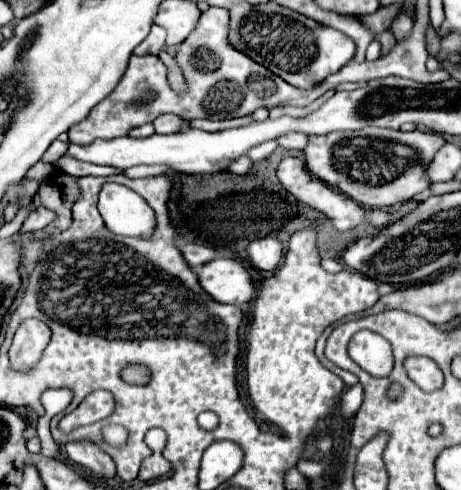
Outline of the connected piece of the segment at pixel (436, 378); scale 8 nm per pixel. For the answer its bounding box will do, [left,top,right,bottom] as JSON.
[404,356,444,392]

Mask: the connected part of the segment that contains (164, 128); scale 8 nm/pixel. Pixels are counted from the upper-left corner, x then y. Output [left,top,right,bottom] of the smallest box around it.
[153,113,187,133]

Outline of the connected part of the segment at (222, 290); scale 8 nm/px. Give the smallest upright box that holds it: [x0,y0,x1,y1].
[199,259,257,303]

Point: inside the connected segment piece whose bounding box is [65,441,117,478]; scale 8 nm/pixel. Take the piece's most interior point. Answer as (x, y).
(100, 464)

